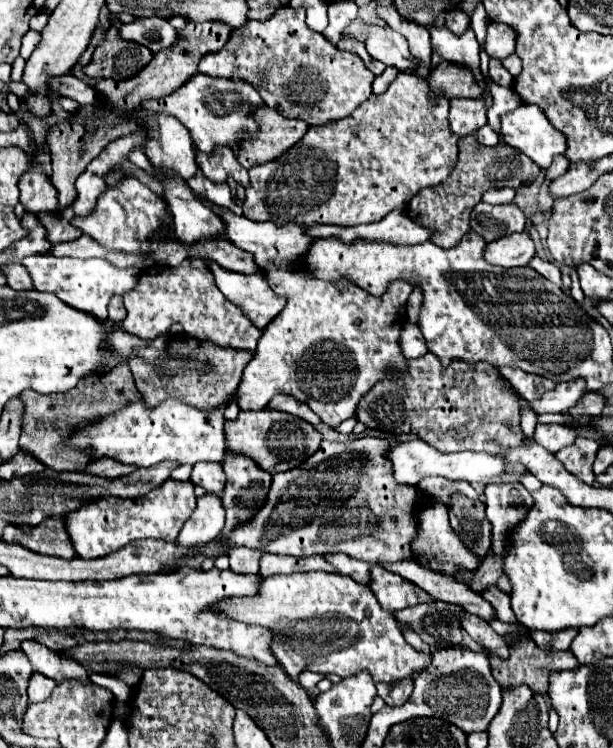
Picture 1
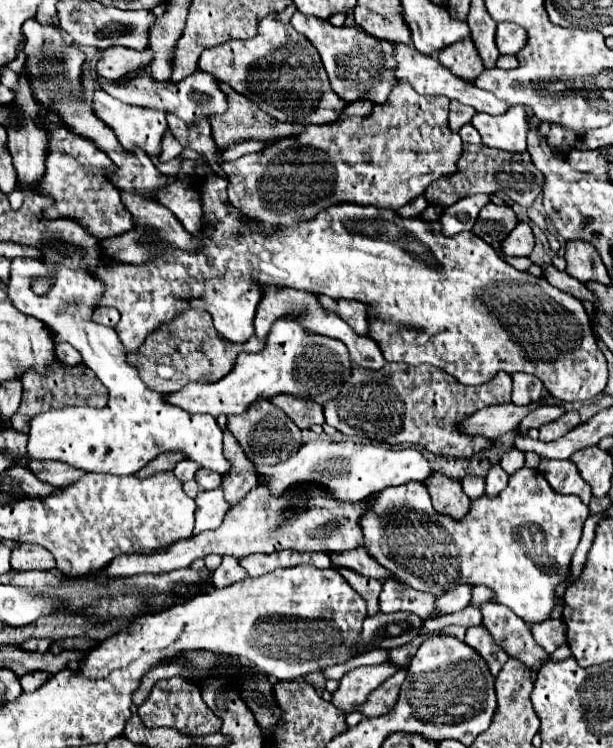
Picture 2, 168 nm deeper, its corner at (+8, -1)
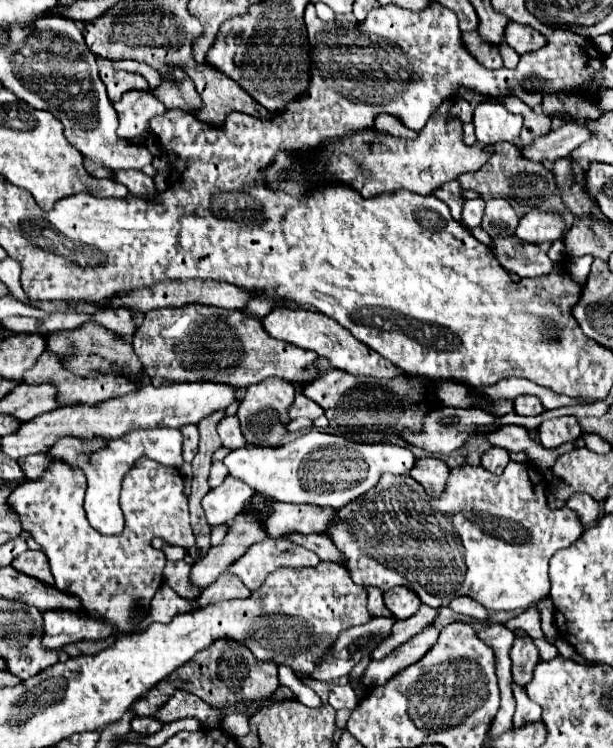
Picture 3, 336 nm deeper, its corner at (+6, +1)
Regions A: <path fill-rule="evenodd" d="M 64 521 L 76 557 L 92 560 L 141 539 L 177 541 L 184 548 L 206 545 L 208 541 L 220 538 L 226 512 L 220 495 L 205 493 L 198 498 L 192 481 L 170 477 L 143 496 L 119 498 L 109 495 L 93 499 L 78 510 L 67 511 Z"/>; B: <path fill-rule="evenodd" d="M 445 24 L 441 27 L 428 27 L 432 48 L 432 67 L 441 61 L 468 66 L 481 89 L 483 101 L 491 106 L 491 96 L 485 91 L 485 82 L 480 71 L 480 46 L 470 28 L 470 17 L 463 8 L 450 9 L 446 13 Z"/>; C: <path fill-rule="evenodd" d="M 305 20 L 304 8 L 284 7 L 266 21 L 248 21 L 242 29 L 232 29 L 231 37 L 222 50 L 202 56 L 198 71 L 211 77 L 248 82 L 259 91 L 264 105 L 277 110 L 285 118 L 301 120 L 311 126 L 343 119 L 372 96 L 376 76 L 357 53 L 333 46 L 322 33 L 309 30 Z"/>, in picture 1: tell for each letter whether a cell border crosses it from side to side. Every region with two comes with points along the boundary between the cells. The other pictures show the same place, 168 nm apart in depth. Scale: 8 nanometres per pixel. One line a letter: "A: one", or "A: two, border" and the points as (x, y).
A: two, border (196, 497), (195, 507), (183, 523), (176, 540)
B: two, border (444, 24), (450, 31), (457, 34), (466, 30), (469, 26)
C: one

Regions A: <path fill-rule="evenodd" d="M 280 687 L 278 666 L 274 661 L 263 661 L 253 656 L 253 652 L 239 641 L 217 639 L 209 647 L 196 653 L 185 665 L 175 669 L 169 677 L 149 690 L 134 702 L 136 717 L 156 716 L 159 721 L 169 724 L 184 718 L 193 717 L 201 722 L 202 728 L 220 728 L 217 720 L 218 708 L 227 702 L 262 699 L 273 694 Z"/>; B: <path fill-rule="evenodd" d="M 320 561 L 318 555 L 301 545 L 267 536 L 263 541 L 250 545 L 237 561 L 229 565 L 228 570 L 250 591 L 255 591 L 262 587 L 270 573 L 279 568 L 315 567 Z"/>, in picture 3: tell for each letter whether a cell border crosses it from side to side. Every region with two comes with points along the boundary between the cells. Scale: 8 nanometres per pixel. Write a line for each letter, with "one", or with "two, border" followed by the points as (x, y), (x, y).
A: two, border (216, 709), (195, 694), (178, 689), (156, 711), (156, 715)
B: one

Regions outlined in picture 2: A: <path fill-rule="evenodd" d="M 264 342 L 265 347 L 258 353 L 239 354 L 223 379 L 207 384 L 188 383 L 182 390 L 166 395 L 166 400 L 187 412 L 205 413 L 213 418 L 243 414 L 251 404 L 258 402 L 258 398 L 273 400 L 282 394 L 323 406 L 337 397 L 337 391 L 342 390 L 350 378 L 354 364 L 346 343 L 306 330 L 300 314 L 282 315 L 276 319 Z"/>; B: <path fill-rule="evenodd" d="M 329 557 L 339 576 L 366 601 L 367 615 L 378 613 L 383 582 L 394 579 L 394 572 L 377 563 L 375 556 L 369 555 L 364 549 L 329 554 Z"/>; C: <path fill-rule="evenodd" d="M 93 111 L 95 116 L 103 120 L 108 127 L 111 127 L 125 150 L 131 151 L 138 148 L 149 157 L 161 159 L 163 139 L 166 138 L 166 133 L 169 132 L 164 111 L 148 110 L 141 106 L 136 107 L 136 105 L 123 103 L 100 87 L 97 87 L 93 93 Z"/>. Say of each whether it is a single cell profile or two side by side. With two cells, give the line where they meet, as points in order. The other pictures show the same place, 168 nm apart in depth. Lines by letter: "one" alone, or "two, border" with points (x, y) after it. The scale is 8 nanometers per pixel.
A: one
B: two, border (334, 566), (347, 566), (365, 576), (378, 578), (382, 582)
C: one

